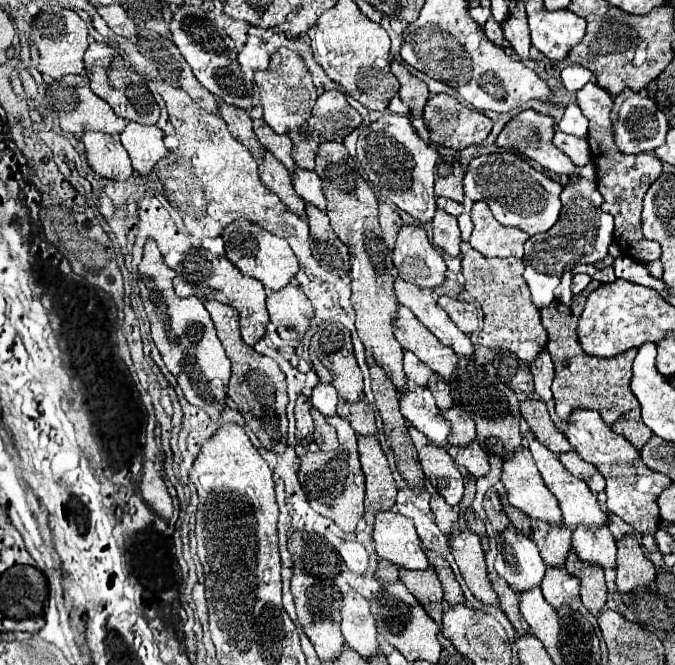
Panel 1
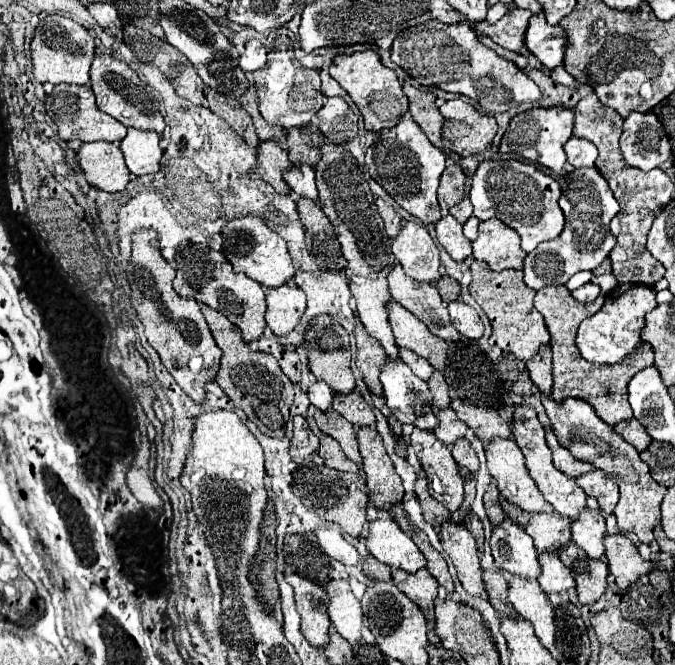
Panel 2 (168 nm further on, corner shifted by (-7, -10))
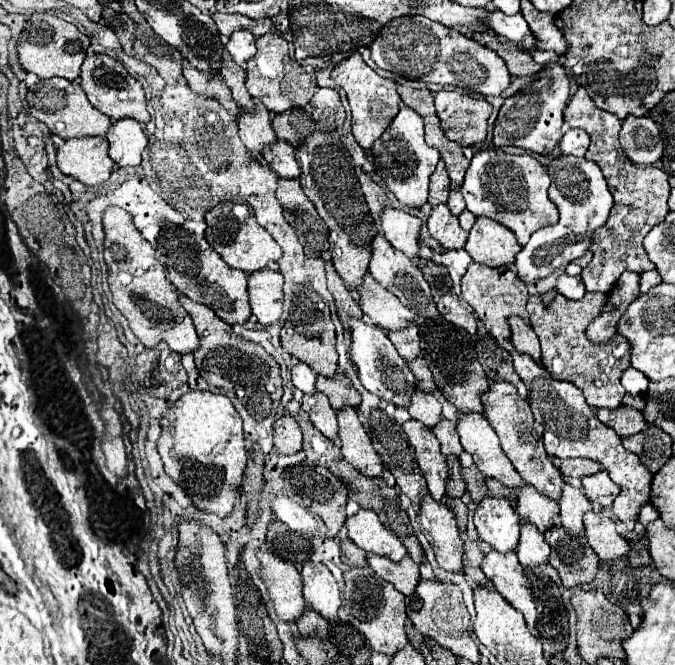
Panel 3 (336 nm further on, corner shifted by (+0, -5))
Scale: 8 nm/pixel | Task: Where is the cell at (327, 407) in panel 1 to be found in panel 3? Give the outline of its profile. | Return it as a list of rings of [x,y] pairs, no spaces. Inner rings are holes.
[[[298,362],[290,368],[290,380],[304,394],[316,392],[316,374],[310,370],[310,366],[306,366],[302,362]]]

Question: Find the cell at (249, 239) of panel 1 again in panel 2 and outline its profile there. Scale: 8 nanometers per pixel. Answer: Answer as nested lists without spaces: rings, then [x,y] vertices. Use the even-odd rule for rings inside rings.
[[[243,217],[229,221],[223,227],[221,237],[223,237],[223,255],[229,259],[233,269],[237,273],[245,273],[249,279],[261,283],[263,287],[267,289],[281,287],[295,275],[295,267],[291,263],[291,255],[287,251],[283,237],[271,231],[259,217]]]

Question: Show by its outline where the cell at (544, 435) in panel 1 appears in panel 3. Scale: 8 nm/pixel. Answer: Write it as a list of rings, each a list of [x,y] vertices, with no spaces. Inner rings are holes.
[[[554,458],[554,464],[556,468],[564,474],[564,476],[570,476],[570,478],[584,478],[584,476],[590,476],[590,474],[596,474],[602,470],[602,466],[594,460],[558,460]]]

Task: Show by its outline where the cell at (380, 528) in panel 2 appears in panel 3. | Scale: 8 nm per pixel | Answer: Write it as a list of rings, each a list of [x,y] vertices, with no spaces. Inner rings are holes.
[[[360,508],[354,516],[346,518],[346,528],[350,540],[368,554],[386,556],[392,562],[400,562],[408,550],[404,544],[380,522],[378,514]]]

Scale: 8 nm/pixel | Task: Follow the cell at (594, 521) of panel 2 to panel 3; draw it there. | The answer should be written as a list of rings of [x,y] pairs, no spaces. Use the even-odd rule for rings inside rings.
[[[564,482],[562,496],[558,498],[558,506],[560,506],[562,526],[570,534],[582,534],[584,532],[582,530],[582,514],[592,508],[592,504],[584,496],[584,492],[580,488],[574,488],[574,486],[570,486],[570,484]]]

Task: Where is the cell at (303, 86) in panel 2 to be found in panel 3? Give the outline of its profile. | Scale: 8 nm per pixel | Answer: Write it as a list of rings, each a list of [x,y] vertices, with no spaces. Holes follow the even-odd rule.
[[[264,34],[256,40],[258,52],[246,64],[246,88],[254,100],[266,104],[270,112],[284,112],[288,108],[306,106],[306,102],[314,96],[318,84],[312,66],[302,66],[290,58],[288,42],[278,34]]]

